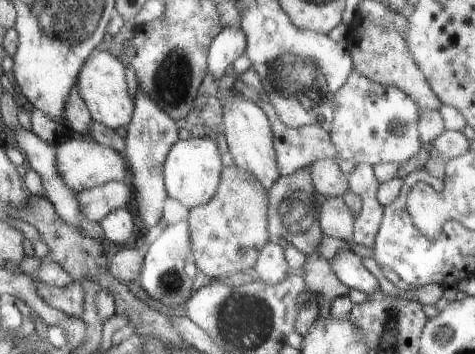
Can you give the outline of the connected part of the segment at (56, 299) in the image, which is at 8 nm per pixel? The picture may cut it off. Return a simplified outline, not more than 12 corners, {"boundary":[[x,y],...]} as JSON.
{"boundary":[[82,282],[60,288],[45,285],[40,294],[51,307],[76,319],[85,315]]}

